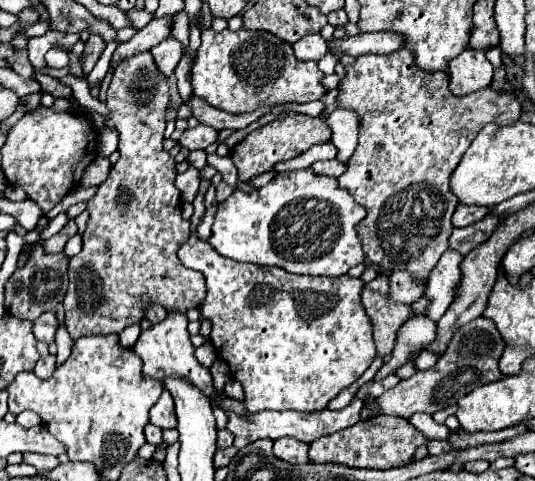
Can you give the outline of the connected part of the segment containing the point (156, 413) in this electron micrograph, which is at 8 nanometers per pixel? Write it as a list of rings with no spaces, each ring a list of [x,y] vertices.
[[[164,390],[160,400],[150,408],[150,424],[168,430],[168,428],[176,428],[176,414],[174,414],[174,404],[172,404],[172,396]]]

